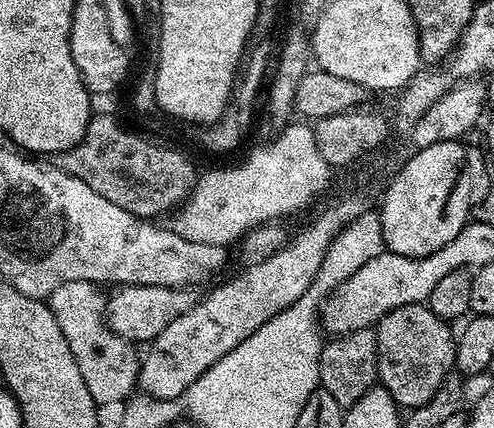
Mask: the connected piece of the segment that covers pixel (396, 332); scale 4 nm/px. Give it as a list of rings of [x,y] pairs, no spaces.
[[[424,303],[402,305],[388,311],[376,324],[376,373],[379,386],[385,387],[390,397],[401,408],[411,409],[426,405],[434,393],[453,374],[456,366],[457,336],[452,335],[449,320],[440,319]]]

